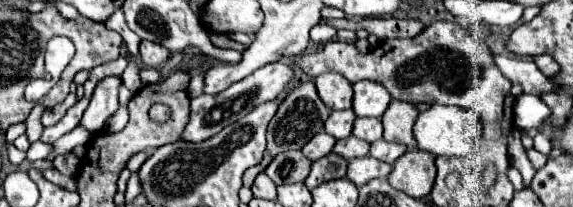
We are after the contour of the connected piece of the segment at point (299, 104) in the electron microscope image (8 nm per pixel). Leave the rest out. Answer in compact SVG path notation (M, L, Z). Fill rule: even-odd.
M300 82L296 84L288 94L286 98L282 100L282 104L278 106L278 112L272 116L270 124L268 124L268 148L264 152L264 158L260 164L256 164L254 168L248 168L244 172L244 186L252 186L254 184L254 178L266 170L266 166L270 164L270 160L284 152L284 150L300 150L314 134L318 134L322 128L324 128L324 120L328 118L330 110L322 104L316 88L314 88L314 82Z

